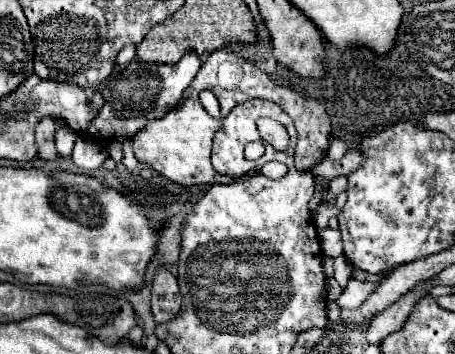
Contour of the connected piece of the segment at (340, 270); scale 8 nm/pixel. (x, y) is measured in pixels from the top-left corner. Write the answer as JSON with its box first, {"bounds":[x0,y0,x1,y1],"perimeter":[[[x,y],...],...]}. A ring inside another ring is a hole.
{"bounds":[333,256,353,290],"perimeter":[[[337,256],[337,258],[333,258],[333,266],[335,266],[335,274],[333,274],[333,278],[335,278],[335,280],[339,282],[339,286],[345,290],[347,282],[349,282],[349,278],[351,278],[353,266],[349,266],[349,262],[347,262],[345,256]]]}

